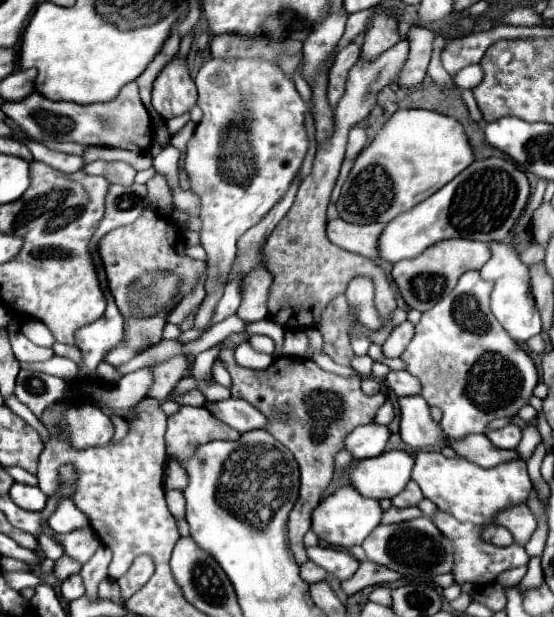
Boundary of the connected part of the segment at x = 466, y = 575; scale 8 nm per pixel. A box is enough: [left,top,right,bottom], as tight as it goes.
[431,509,529,587]

